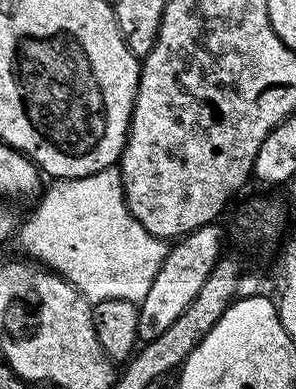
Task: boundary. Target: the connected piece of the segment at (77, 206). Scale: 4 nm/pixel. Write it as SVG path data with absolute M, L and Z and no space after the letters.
M118 168L56 180L45 193L46 189L31 218L19 226L19 249L28 253L23 255L66 277L92 303L101 299L143 301L161 271L169 245L164 238L149 235L129 211Z

